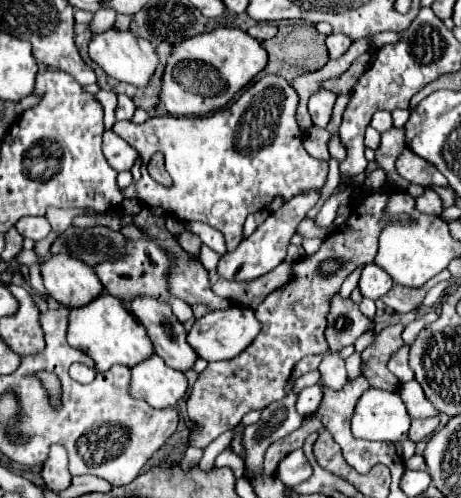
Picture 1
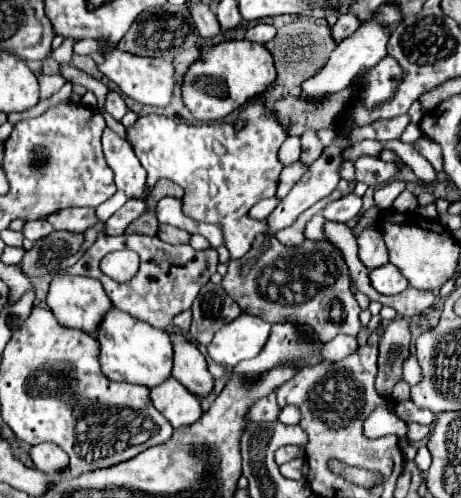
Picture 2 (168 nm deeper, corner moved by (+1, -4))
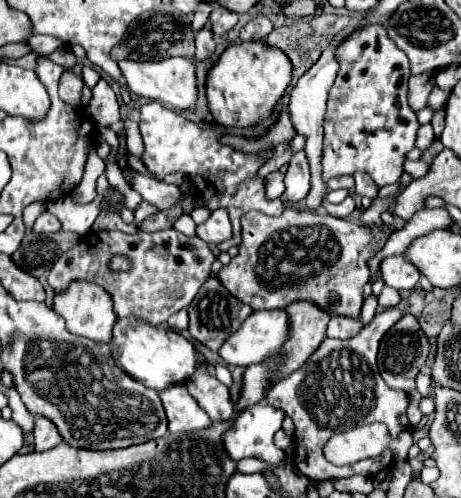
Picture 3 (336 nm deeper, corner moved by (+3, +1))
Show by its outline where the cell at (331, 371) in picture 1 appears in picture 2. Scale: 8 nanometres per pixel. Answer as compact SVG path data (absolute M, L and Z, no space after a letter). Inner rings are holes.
M342 333L342 335L336 335L332 341L324 343L324 349L322 349L320 353L322 353L322 357L328 359L328 361L340 361L340 359L344 359L346 355L354 353L356 349L358 349L356 337L348 337L348 335Z

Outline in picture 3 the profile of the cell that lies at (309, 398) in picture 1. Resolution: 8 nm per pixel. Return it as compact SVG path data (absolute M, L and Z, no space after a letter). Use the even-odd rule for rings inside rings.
M260 402L256 406L250 406L248 410L240 412L234 426L224 434L224 446L226 446L228 456L232 456L232 460L236 460L236 462L242 458L258 456L258 458L264 458L272 466L278 466L284 460L284 452L274 446L272 436L282 428L282 422L284 422L284 412L270 406L268 402Z

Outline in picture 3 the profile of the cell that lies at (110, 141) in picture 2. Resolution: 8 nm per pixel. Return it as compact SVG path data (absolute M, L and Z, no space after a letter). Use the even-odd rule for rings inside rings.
M122 168L122 174L126 178L126 182L130 184L132 190L136 190L146 202L158 206L160 210L168 210L170 206L174 206L178 200L182 200L182 212L190 214L192 212L192 198L182 198L182 192L178 186L174 184L166 184L166 182L158 182L154 178L148 178L136 170Z

